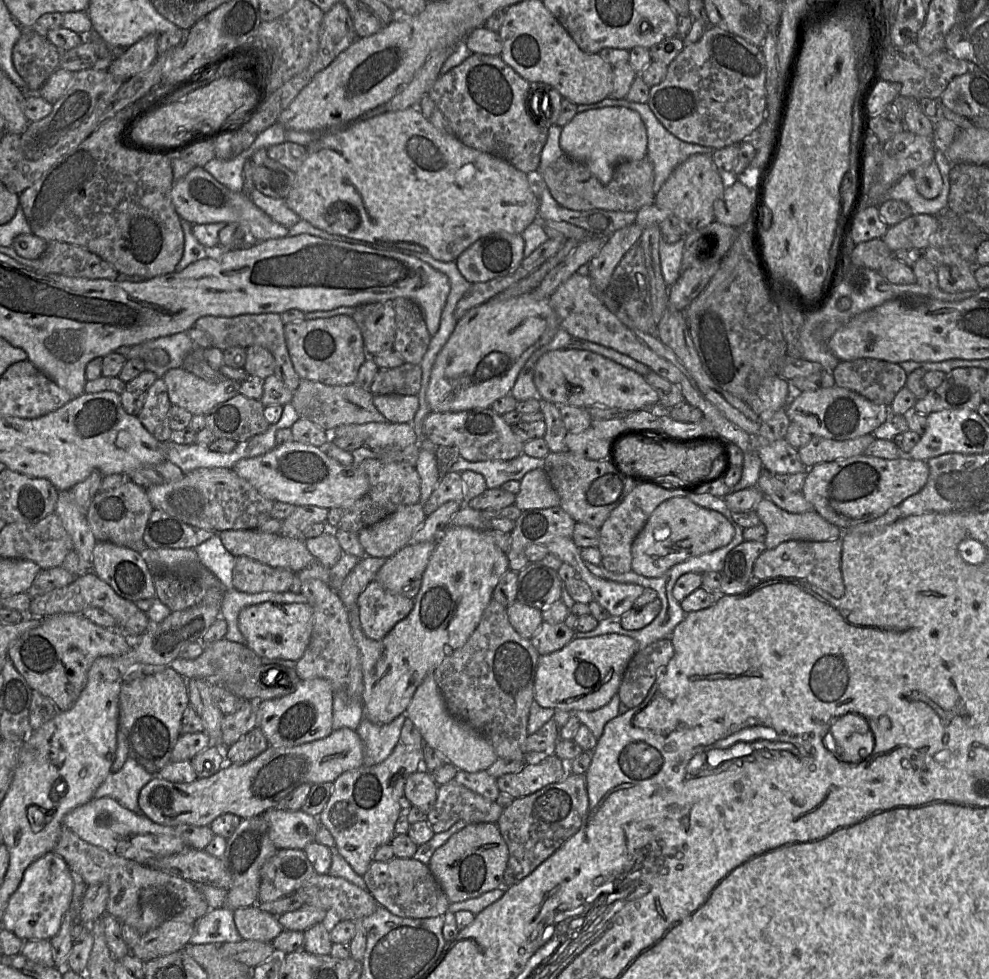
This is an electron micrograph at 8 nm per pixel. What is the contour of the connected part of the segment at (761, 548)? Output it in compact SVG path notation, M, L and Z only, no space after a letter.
M743 541L726 555L721 573L733 580L752 583L754 562L766 549L764 542Z

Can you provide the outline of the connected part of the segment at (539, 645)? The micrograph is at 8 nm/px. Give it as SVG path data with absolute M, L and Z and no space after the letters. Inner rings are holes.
M544 622L529 639L539 655L546 655L560 650L575 638L575 629L563 623Z

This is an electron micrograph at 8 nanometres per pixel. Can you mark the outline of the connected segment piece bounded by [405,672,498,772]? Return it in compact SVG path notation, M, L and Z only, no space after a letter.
M434 672L428 673L417 688L405 714L418 728L424 743L440 752L446 762L451 763L458 770L486 771L498 759L493 746L481 733L448 711Z

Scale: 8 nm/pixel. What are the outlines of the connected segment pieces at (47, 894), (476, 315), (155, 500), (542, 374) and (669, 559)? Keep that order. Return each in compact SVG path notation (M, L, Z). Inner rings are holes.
M55 852L46 853L25 870L20 885L9 898L1 927L12 932L23 941L50 940L59 931L63 916L70 907L73 886L72 871L67 863Z
M533 293L489 301L469 310L457 321L456 327L437 354L426 391L431 412L459 412L476 408L490 408L492 403L510 394L517 376L531 355L552 341L560 328L559 319L548 299L537 299Z
M198 468L180 479L146 489L154 507L191 526L214 533L225 530L258 530L271 518L274 501L258 492L232 469Z
M552 350L534 365L533 382L542 399L558 406L605 406L626 411L649 409L659 403L656 391L644 376L613 360L587 350Z
M676 496L659 504L646 521L631 546L631 569L635 573L658 578L672 566L727 545L734 529L718 511L693 503L686 496Z

